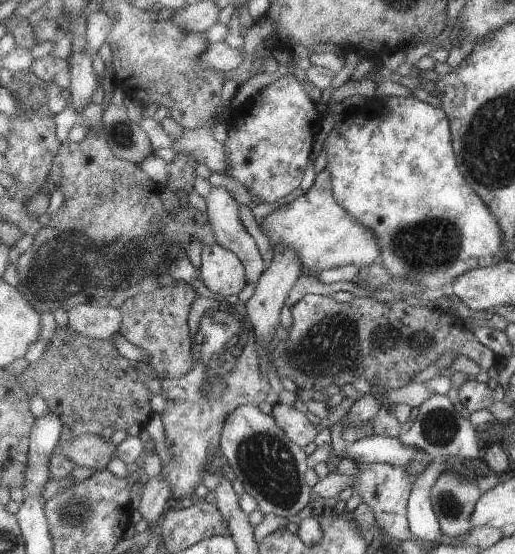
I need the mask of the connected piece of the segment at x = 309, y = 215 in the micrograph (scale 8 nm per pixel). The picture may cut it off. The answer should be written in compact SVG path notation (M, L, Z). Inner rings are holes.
M325 169L317 177L310 191L290 204L282 206L258 223L270 239L274 253L281 246L290 246L297 251L303 263L304 273L319 278L322 271L354 264L360 269L368 264L380 264L383 250L373 232L351 216L347 208L336 199L331 173Z

